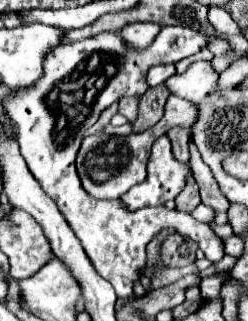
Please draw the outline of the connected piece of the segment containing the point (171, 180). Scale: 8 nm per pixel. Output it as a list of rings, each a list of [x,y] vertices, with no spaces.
[[[159,136],[151,148],[145,182],[133,186],[127,194],[123,194],[121,202],[125,204],[127,210],[133,212],[145,206],[157,206],[175,200],[175,196],[185,186],[189,172],[191,172],[189,164],[177,162],[173,158],[169,138]]]

